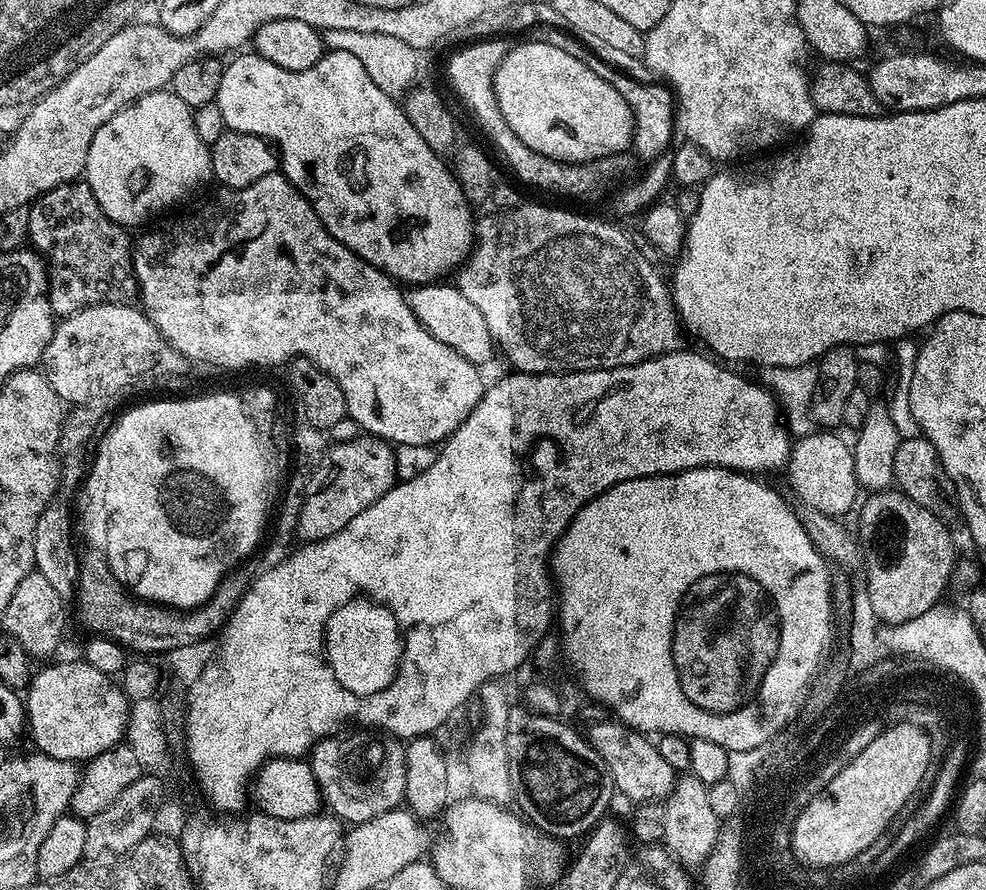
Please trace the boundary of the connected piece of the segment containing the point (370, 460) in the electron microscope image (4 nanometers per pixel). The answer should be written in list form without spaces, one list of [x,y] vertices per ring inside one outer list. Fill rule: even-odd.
[[[360,434],[352,441],[333,443],[328,452],[330,464],[336,466],[336,475],[306,496],[295,533],[295,539],[300,542],[321,540],[330,538],[330,534],[338,534],[338,530],[342,530],[350,518],[358,518],[362,510],[374,506],[374,502],[378,502],[378,498],[382,498],[382,494],[386,494],[397,483],[396,453],[393,445],[386,440]]]

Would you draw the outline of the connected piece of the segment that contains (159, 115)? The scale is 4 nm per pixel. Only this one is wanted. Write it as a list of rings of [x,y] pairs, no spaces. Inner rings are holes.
[[[170,90],[151,92],[94,134],[83,175],[106,218],[121,226],[140,224],[212,180],[212,153],[198,138],[192,114]]]

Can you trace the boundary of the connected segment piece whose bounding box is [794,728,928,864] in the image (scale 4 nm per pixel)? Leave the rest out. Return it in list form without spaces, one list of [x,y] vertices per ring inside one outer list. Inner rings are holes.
[[[895,728],[888,736],[880,736],[877,744],[866,746],[863,754],[858,754],[850,767],[842,770],[841,776],[834,777],[834,783],[826,786],[822,794],[818,794],[815,802],[810,802],[807,810],[802,810],[800,824],[794,825],[794,846],[812,864],[836,864],[841,858],[847,858],[850,850],[864,848],[864,843],[872,840],[872,835],[880,832],[882,822],[890,815],[890,810],[898,807],[899,800],[912,792],[914,778],[920,776],[923,760],[928,760],[928,744],[923,744],[922,737],[914,734],[913,728]]]

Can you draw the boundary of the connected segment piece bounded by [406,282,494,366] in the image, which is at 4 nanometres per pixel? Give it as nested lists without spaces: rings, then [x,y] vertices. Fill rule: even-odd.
[[[433,282],[409,287],[406,295],[410,310],[414,318],[418,318],[421,326],[430,334],[434,334],[434,338],[438,338],[438,342],[444,342],[446,346],[450,346],[450,350],[454,350],[471,364],[484,366],[484,363],[491,358],[492,352],[494,356],[490,330],[486,330],[486,318],[482,318],[474,302],[466,299],[466,294],[462,294],[451,283],[444,283],[448,282]]]

